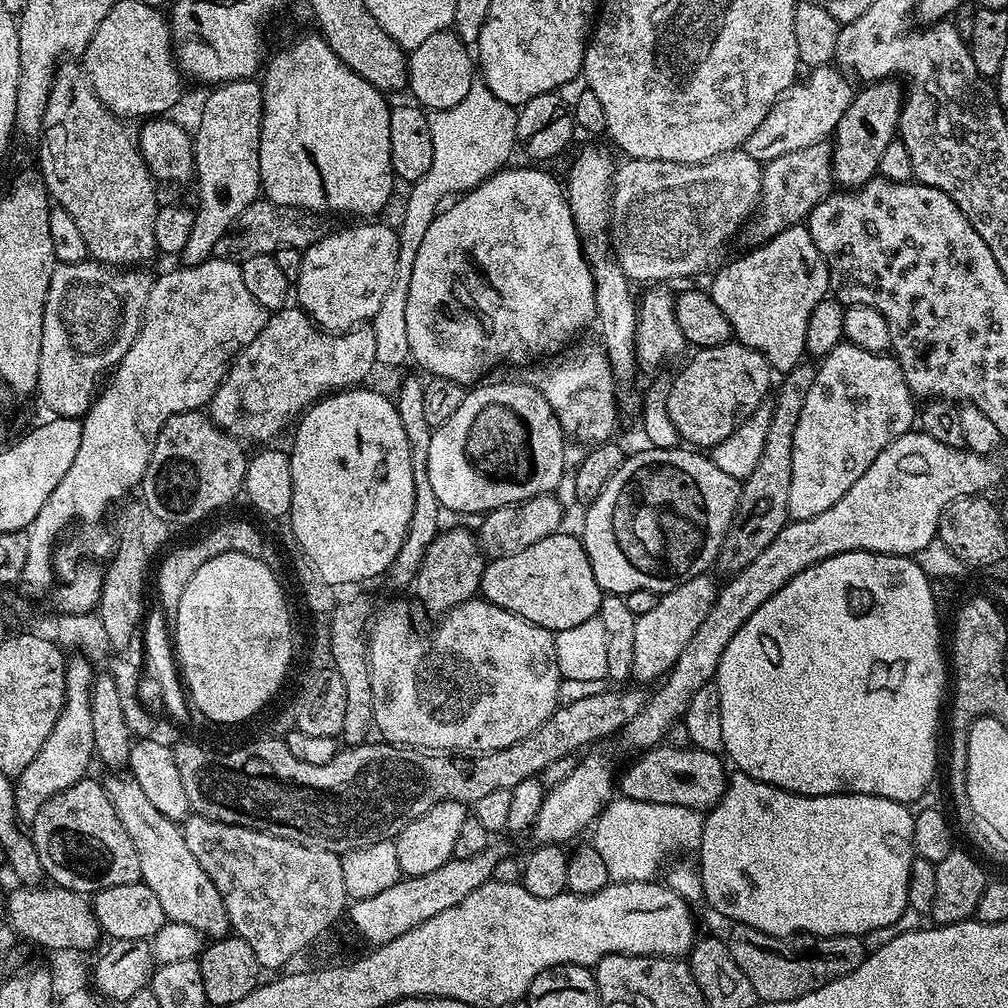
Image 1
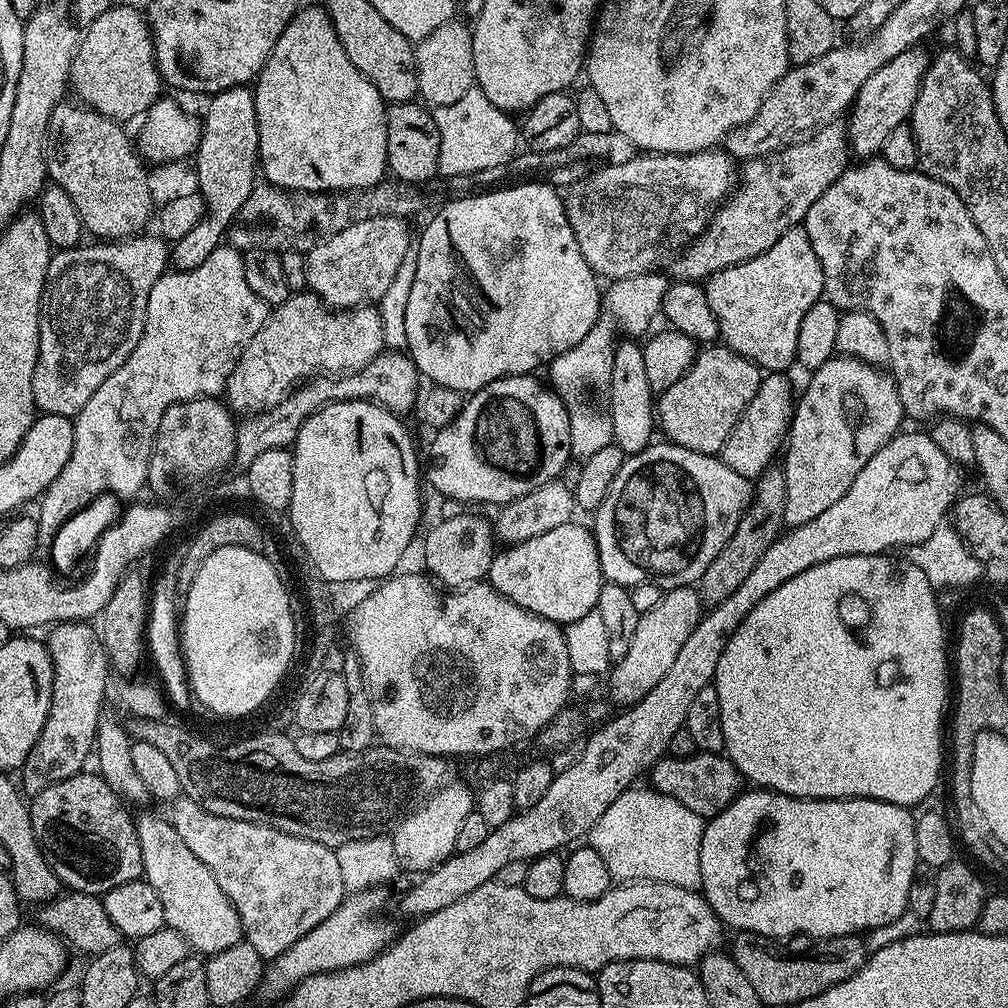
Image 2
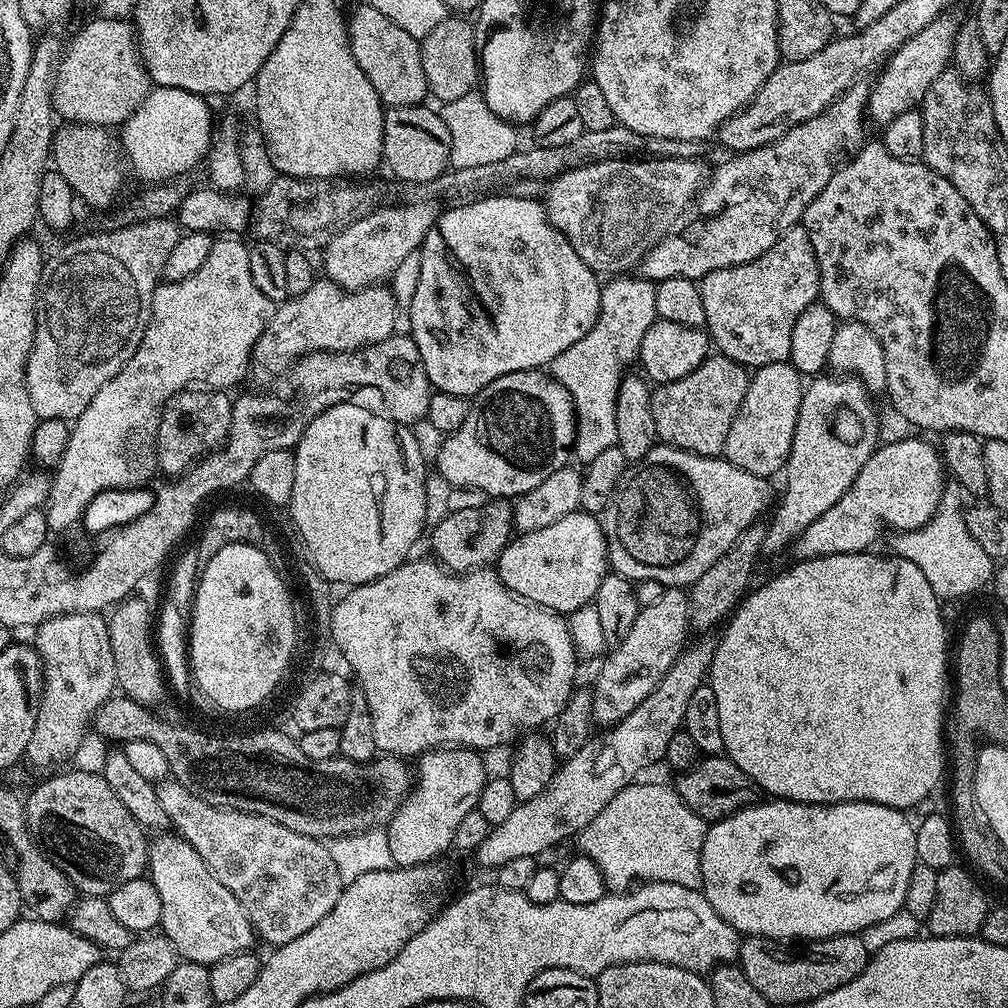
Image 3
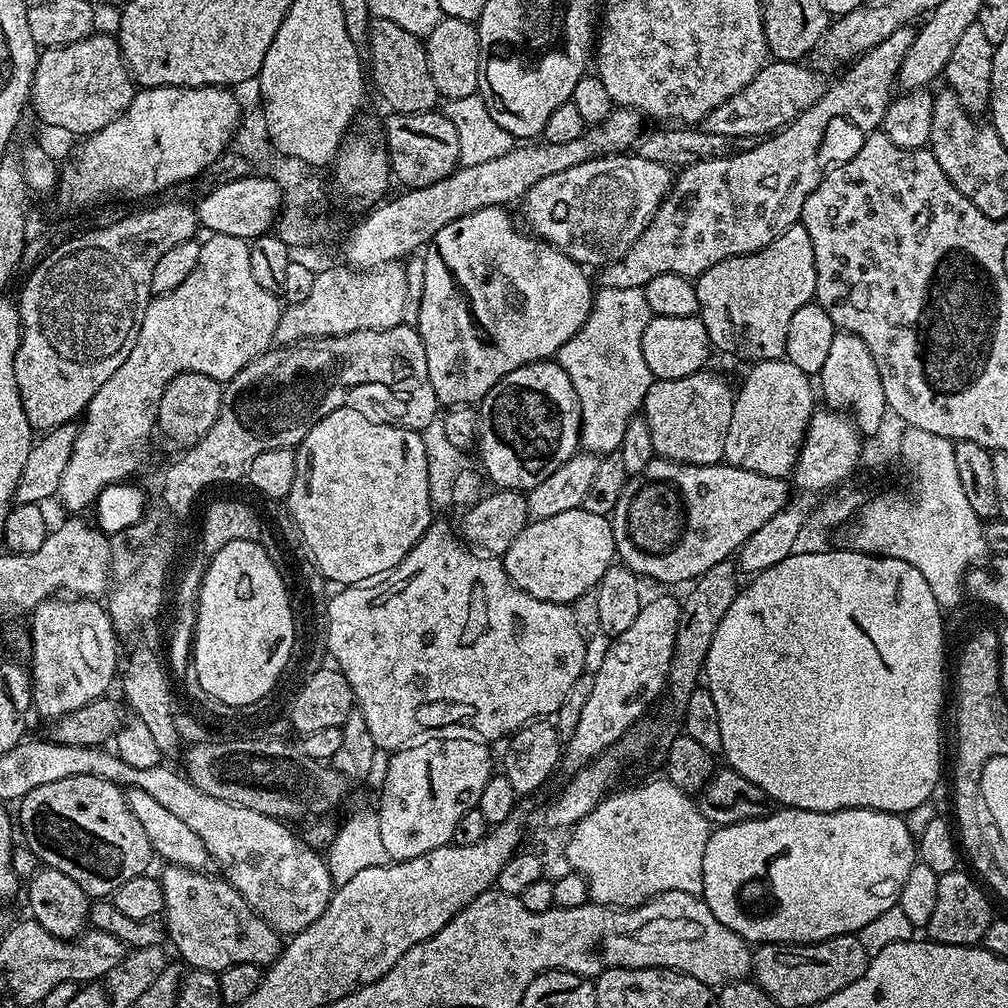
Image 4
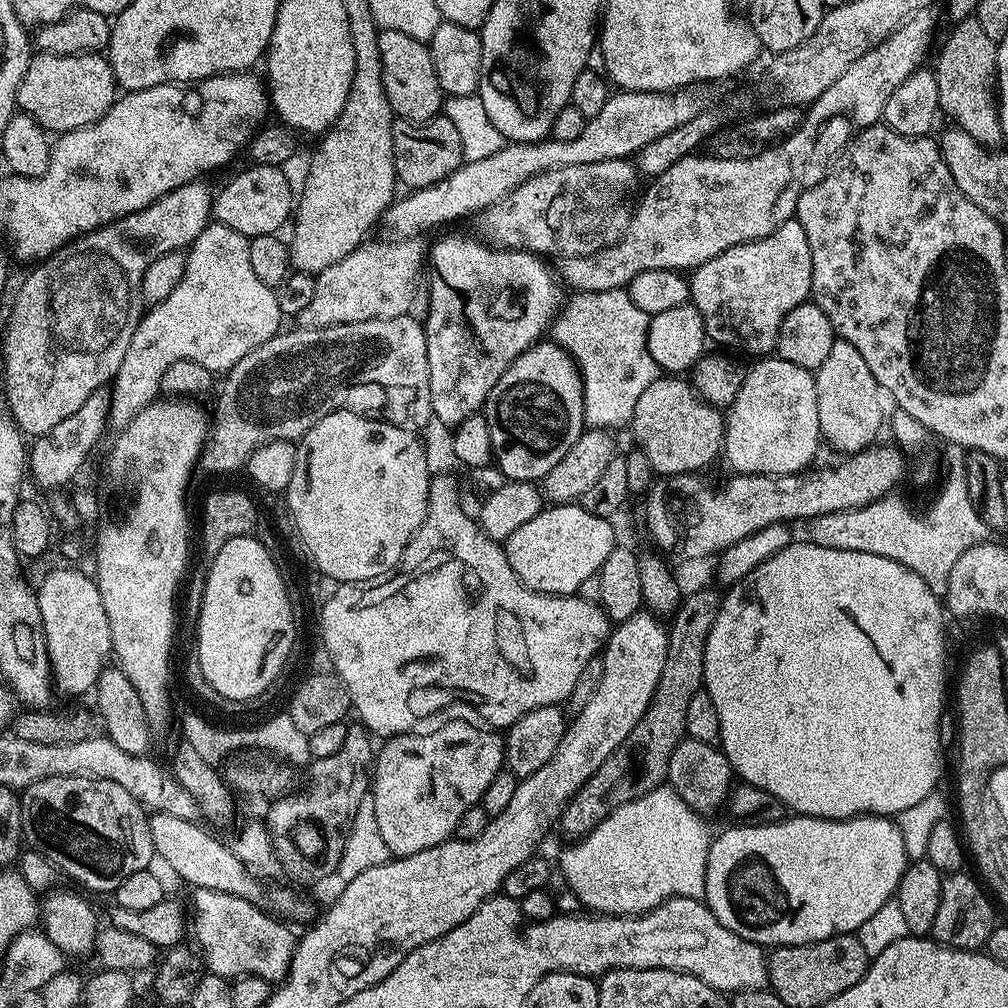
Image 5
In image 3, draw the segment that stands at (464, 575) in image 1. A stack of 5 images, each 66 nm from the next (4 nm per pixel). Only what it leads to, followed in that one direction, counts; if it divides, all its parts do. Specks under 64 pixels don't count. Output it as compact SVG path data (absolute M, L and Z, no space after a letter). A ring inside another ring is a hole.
M496 498L493 499L491 502L484 503L488 504L476 504L473 506L473 508L460 508L457 510L457 512L452 512L449 514L449 516L442 517L441 520L437 522L436 529L434 529L432 532L432 548L434 551L436 551L436 553L434 553L435 559L439 561L439 563L443 564L447 571L453 574L463 574L469 570L475 570L478 568L483 568L485 566L491 565L493 561L495 561L497 557L499 557L499 554L502 551L502 549L504 549L507 546L508 541L513 539L514 529L512 526L512 504L505 502L503 499L500 498Z

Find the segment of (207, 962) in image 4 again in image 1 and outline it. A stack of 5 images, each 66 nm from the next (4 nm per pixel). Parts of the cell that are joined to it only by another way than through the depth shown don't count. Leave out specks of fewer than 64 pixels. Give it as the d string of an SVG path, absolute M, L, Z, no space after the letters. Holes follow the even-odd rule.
M108 774L108 777L103 777L102 783L110 798L110 806L114 806L114 814L118 814L122 826L126 826L126 834L130 834L130 842L134 842L134 850L138 850L141 881L146 886L150 886L154 894L158 894L158 902L162 905L165 921L173 920L182 922L186 926L194 926L194 930L198 930L205 938L229 935L230 925L226 906L222 902L222 894L218 894L218 886L210 882L210 874L206 874L206 870L198 866L198 858L190 854L183 827L177 821L166 818L166 814L162 814L150 803L150 798L146 798L142 786L138 786L138 782L131 774Z

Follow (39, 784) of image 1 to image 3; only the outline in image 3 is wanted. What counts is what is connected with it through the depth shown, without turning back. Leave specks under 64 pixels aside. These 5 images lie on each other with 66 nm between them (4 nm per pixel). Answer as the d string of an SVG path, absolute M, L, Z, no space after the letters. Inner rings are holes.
M75 612L44 620L35 629L34 635L34 647L40 656L40 665L44 668L44 688L40 692L34 734L30 734L30 742L26 742L24 760L36 768L56 770L67 765L64 763L79 750L80 743L84 740L84 731L87 728L89 731L97 710L117 691L114 654L110 654L110 638L105 617L94 612Z

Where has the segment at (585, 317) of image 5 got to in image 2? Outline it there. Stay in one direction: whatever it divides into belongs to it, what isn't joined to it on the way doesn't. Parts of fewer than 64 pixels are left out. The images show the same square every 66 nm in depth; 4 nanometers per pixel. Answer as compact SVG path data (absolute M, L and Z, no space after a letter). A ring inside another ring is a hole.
M653 270L646 274L631 275L630 278L611 281L601 297L600 316L590 333L582 338L578 346L556 356L548 365L548 371L550 371L548 380L553 391L568 401L571 457L575 461L582 462L590 458L595 451L602 450L603 446L612 443L612 422L605 413L600 411L599 414L588 403L576 404L572 399L578 397L581 392L592 388L603 389L608 384L610 371L613 369L618 332L624 332L620 334L636 338L639 337L638 334L647 330L652 322L652 316L659 315L663 307L665 292L672 283L666 274L665 276L661 271Z

